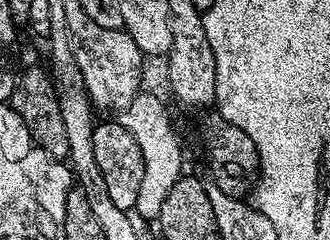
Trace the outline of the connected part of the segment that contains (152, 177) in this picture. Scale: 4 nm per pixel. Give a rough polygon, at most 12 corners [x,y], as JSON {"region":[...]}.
{"region":[[140,91],[119,123],[141,151],[136,211],[160,217],[183,175],[167,104]]}

